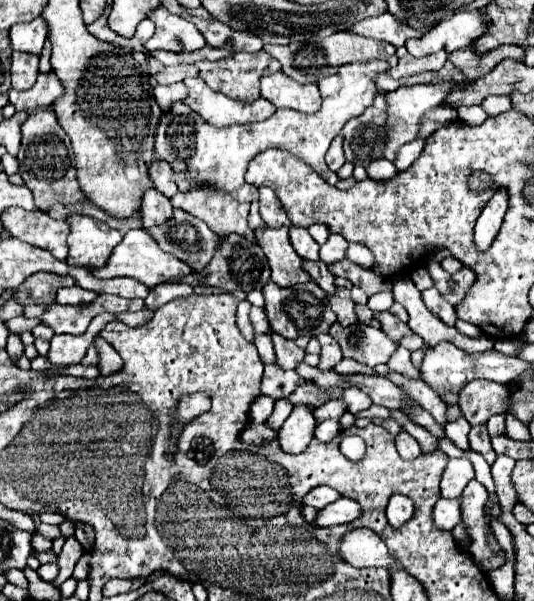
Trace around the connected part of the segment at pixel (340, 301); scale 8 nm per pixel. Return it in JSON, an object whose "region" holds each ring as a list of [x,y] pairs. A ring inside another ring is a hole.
{"region":[[[338,288],[336,294],[328,298],[328,302],[330,302],[330,308],[334,310],[334,314],[338,316],[338,324],[350,326],[350,324],[358,322],[356,314],[354,314],[354,302],[350,298],[350,290]]]}

